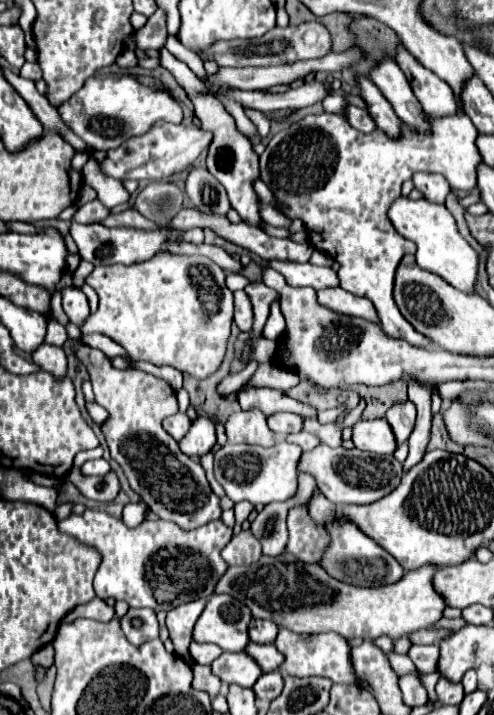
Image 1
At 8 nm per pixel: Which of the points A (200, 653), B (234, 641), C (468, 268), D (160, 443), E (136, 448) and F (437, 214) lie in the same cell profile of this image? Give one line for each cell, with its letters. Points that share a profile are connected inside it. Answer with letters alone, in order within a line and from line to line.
A
B
C F
D E

